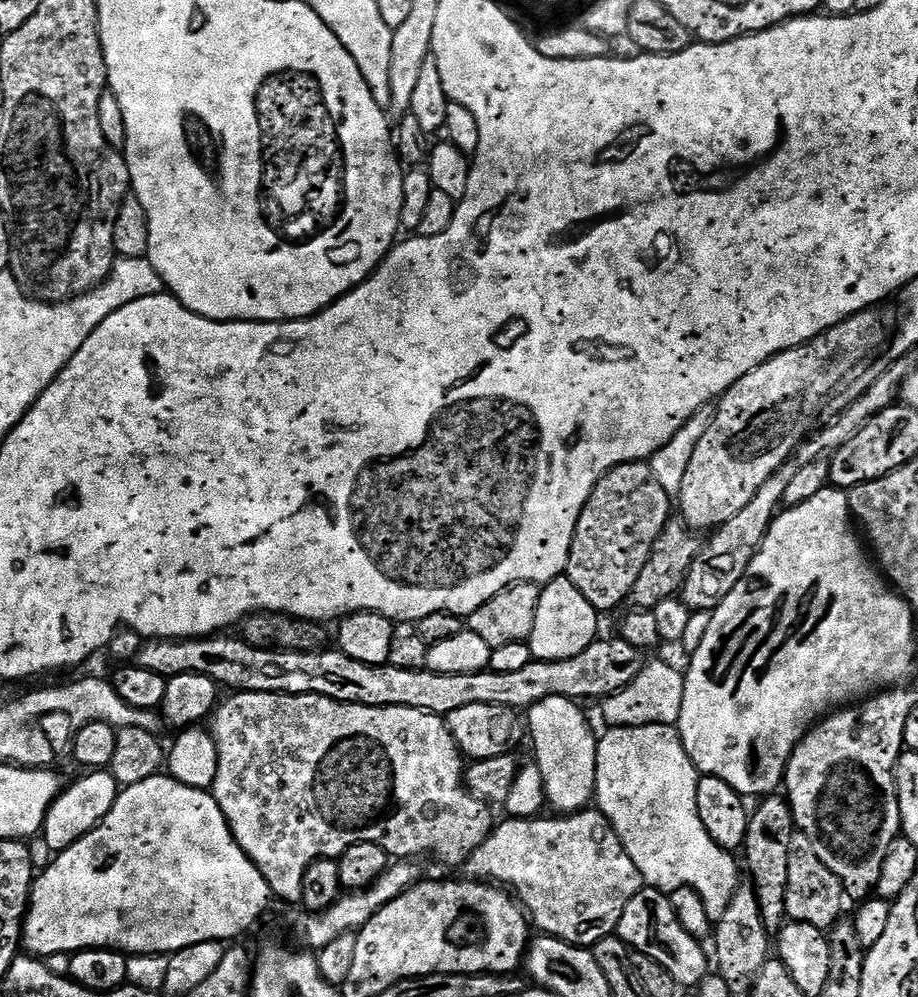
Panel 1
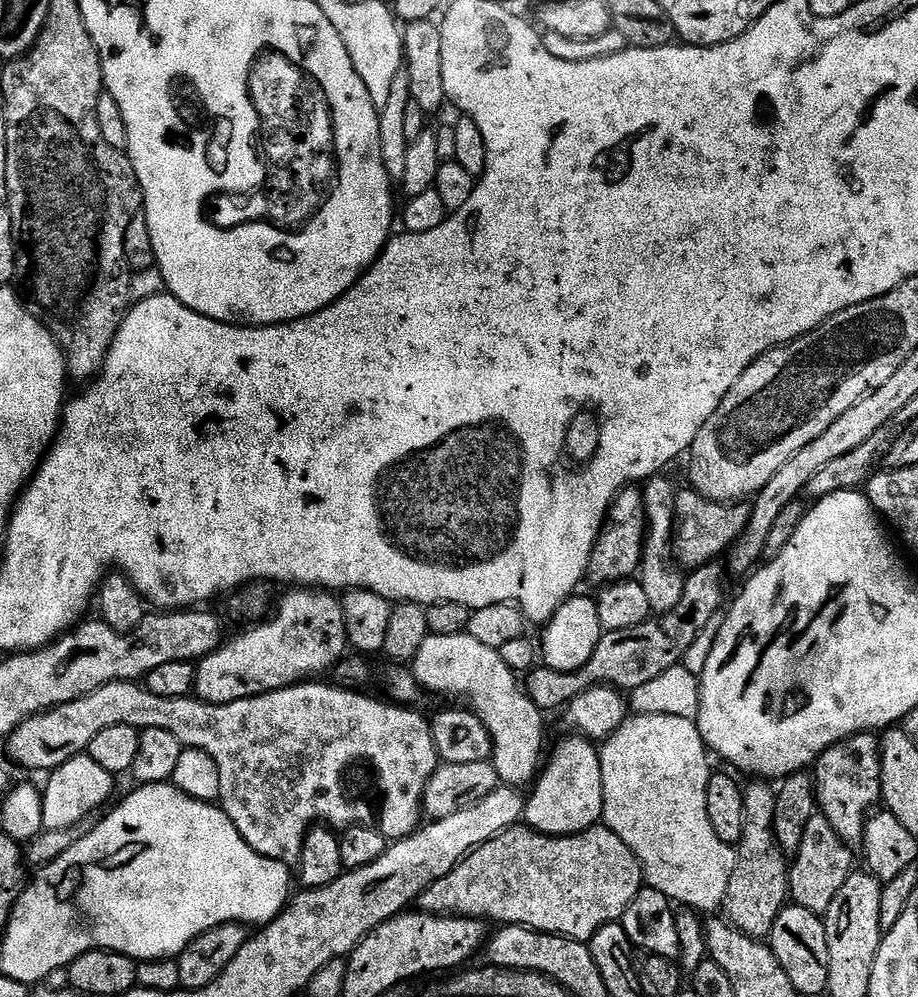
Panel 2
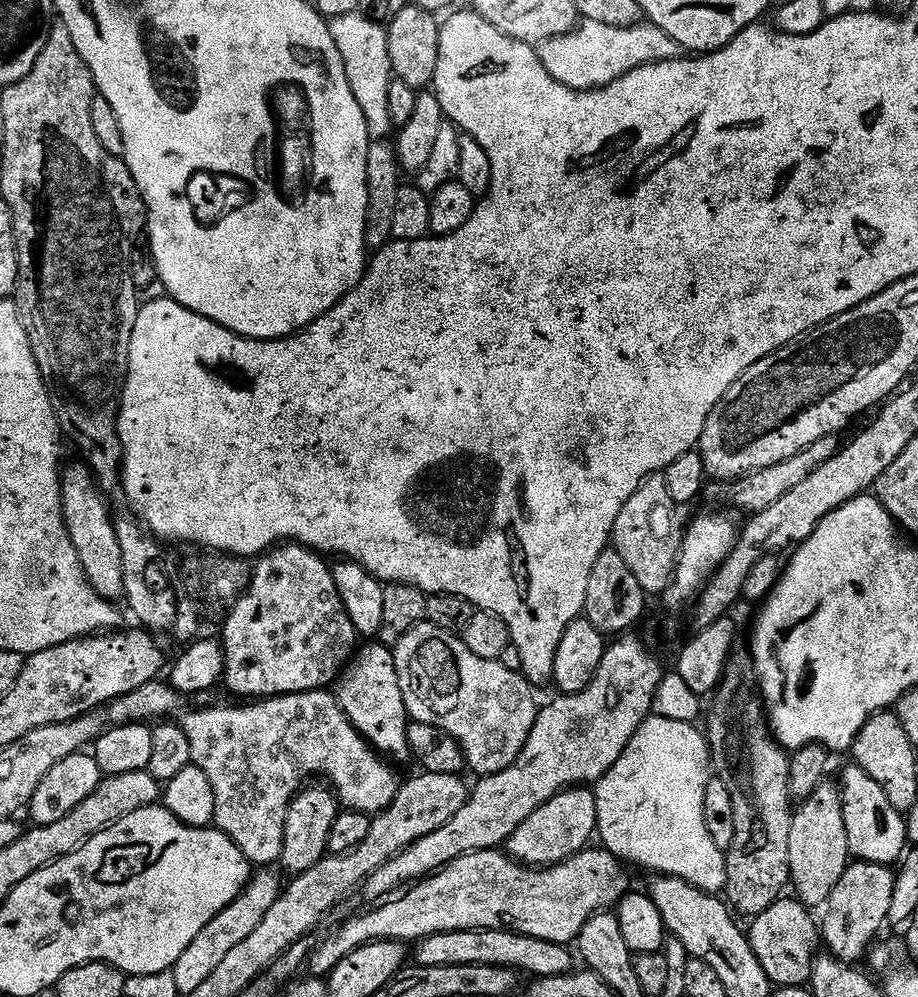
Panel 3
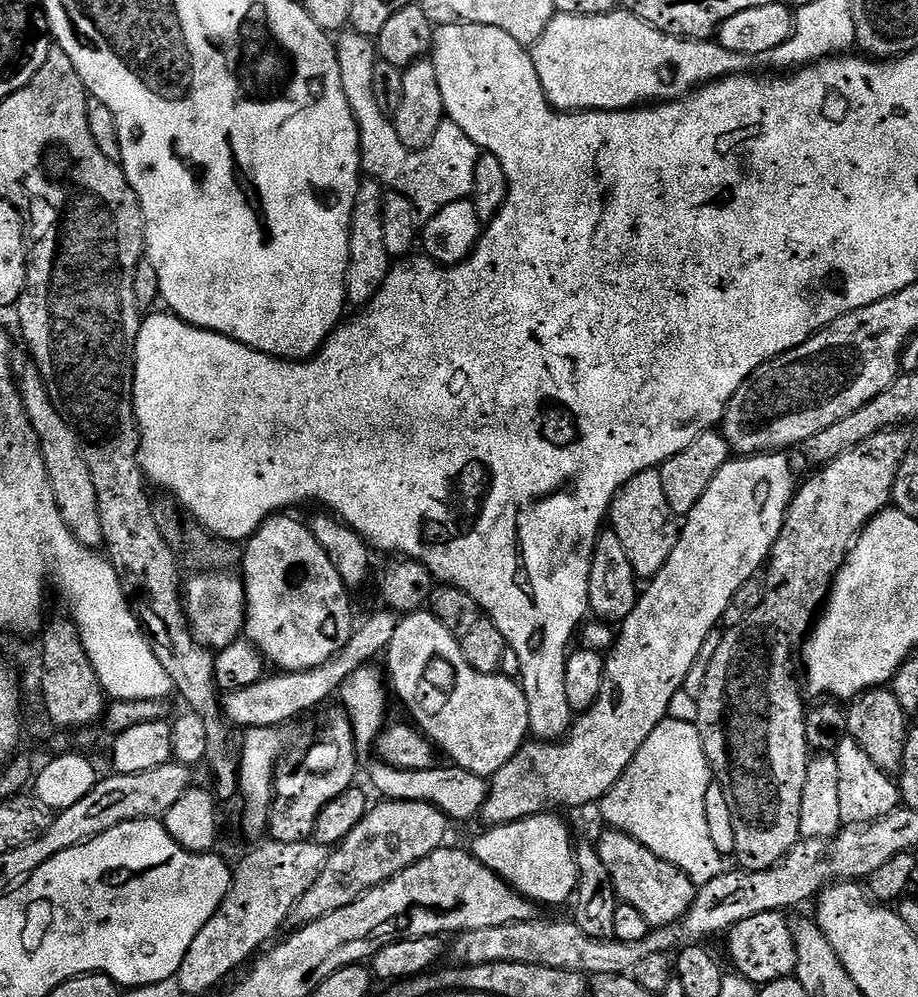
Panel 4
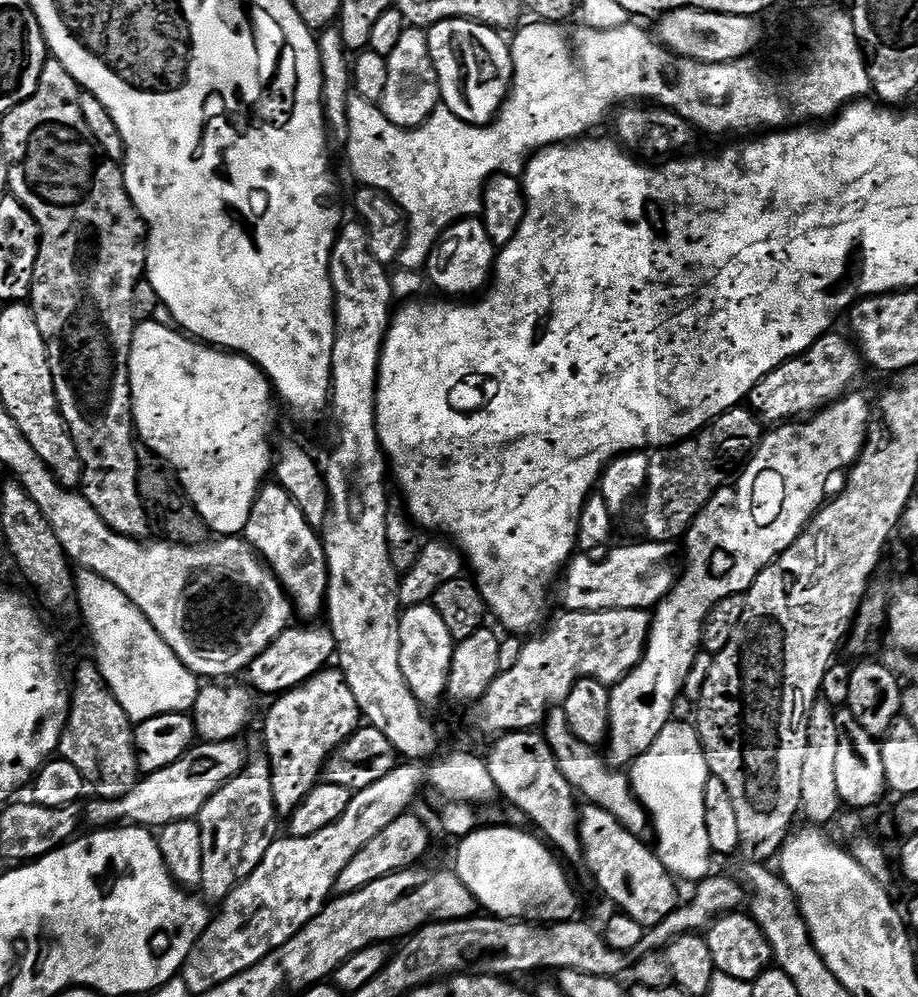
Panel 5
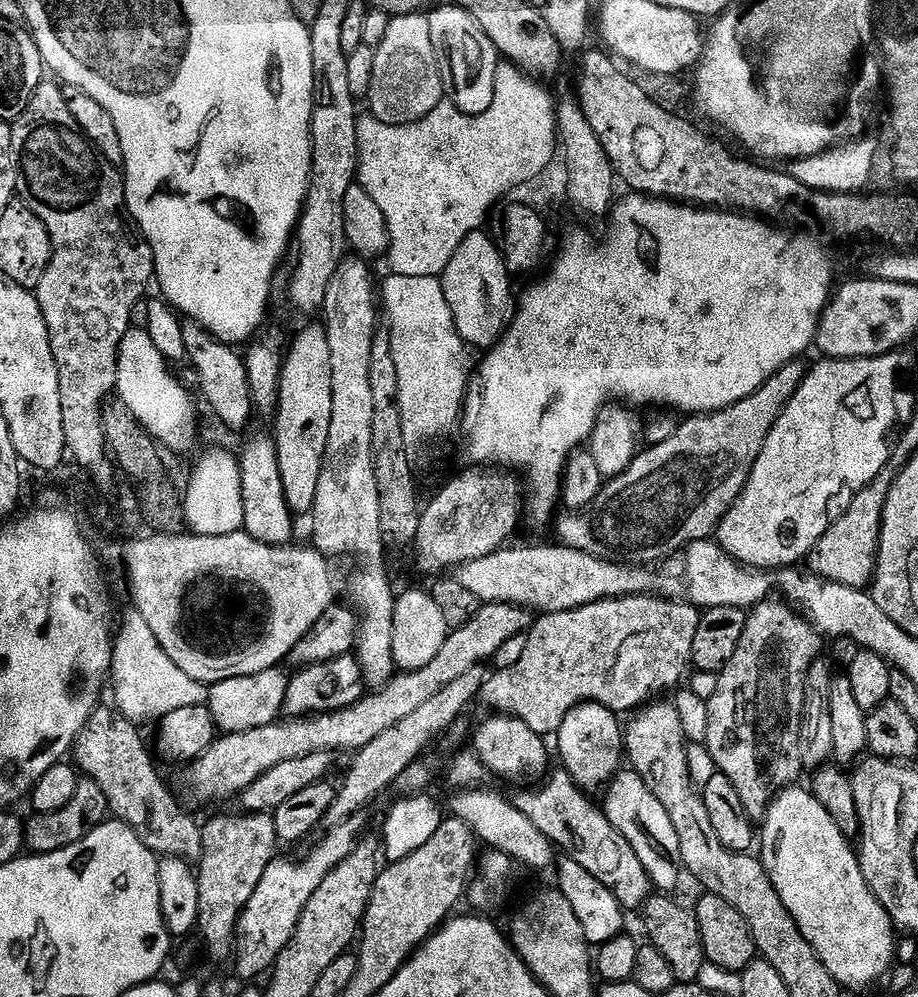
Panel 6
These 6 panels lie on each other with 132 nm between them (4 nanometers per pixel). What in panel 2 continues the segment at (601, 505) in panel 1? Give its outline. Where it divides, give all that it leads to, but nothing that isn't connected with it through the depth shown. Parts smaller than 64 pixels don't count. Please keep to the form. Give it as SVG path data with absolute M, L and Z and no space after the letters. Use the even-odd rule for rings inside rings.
M636 486L623 488L612 501L612 507L609 508L604 524L600 527L600 536L592 547L586 573L587 583L603 586L635 577L640 566L641 555L644 553L645 531L643 491Z

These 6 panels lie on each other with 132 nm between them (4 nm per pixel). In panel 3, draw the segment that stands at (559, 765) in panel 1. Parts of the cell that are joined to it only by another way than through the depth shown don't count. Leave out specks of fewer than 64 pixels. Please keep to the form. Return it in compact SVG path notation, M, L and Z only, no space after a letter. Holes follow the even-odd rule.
M577 786L560 792L550 802L543 804L514 834L506 845L506 851L514 860L529 866L551 866L569 860L577 852L584 851L597 835L598 806L596 793L591 787Z

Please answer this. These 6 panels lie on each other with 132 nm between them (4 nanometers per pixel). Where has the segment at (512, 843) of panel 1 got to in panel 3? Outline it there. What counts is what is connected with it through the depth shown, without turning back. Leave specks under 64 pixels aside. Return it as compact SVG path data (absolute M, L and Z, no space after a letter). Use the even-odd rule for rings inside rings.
M589 846L569 860L551 866L522 864L504 850L471 852L413 883L403 894L373 907L373 912L350 917L317 948L315 945L310 972L327 977L346 954L375 940L419 942L426 936L454 930L504 928L568 946L579 937L591 916L615 909L629 894L627 870L620 857L602 846Z

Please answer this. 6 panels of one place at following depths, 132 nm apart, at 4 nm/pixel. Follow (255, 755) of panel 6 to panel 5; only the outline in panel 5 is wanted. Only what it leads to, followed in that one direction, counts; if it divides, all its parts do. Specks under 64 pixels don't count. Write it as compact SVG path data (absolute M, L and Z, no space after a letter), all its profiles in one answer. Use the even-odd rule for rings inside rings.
M236 740L217 744L197 743L186 754L182 754L178 762L170 762L170 766L162 766L162 770L141 775L130 794L113 800L92 798L84 808L84 820L92 823L91 827L96 830L123 824L159 830L179 820L196 820L202 806L206 806L206 802L218 794L226 781L243 770L246 752L238 745Z

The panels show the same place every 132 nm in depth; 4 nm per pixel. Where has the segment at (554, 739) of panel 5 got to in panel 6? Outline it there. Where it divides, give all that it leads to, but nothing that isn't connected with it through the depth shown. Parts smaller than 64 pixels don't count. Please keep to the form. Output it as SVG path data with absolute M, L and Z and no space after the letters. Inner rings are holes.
M634 770L617 772L607 785L604 794L602 807L608 815L608 821L620 831L622 838L626 838L626 842L630 842L634 854L638 854L638 862L642 862L642 866L646 866L646 874L652 879L653 885L661 893L675 893L675 888L680 884L680 872L682 876L682 865L678 846L678 830L674 830L674 822L670 822L670 814L666 814L666 806L662 806L662 802L658 802L658 798L654 798L650 786L646 786L646 782Z

